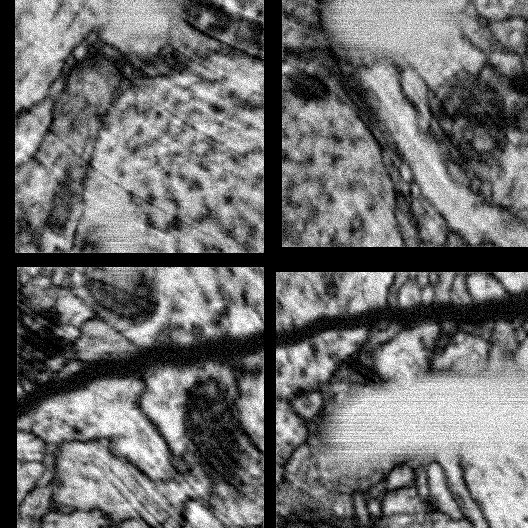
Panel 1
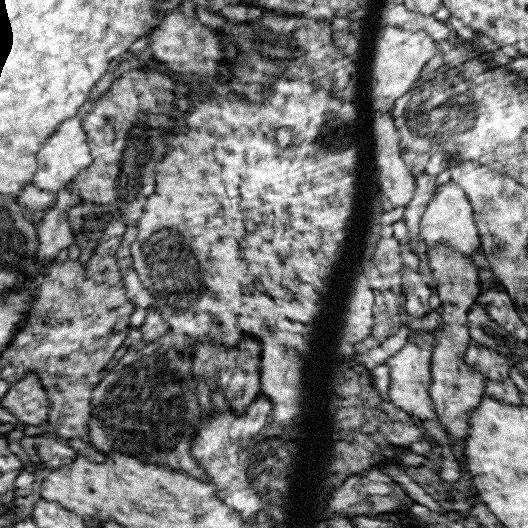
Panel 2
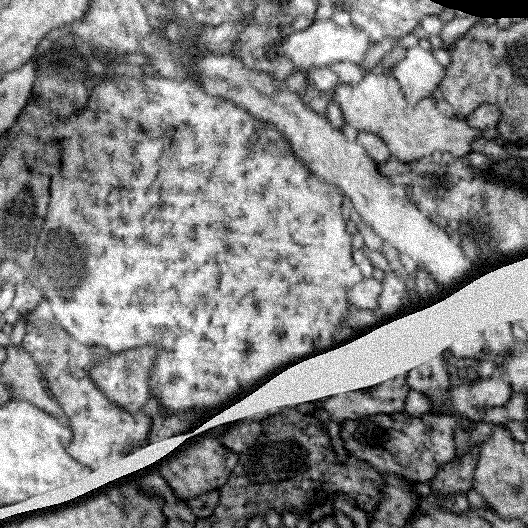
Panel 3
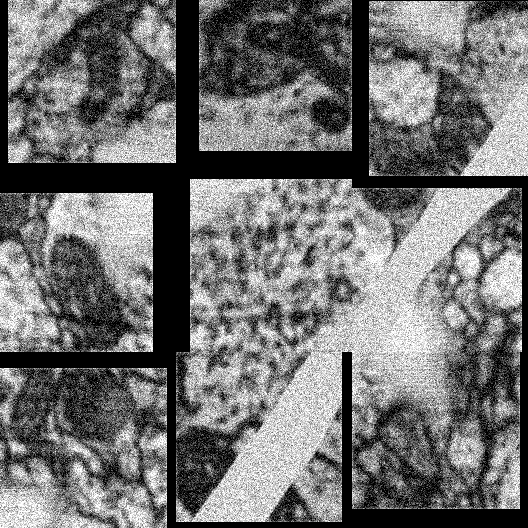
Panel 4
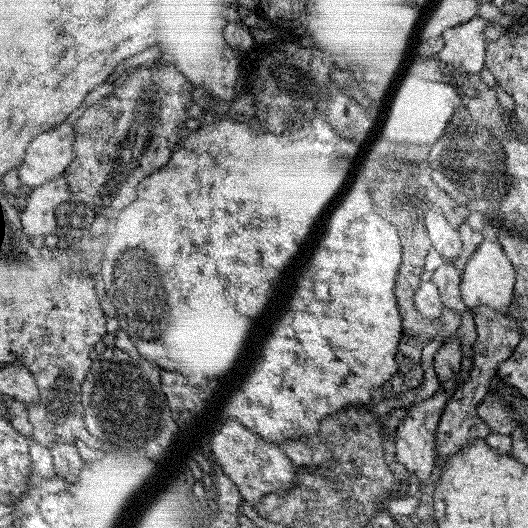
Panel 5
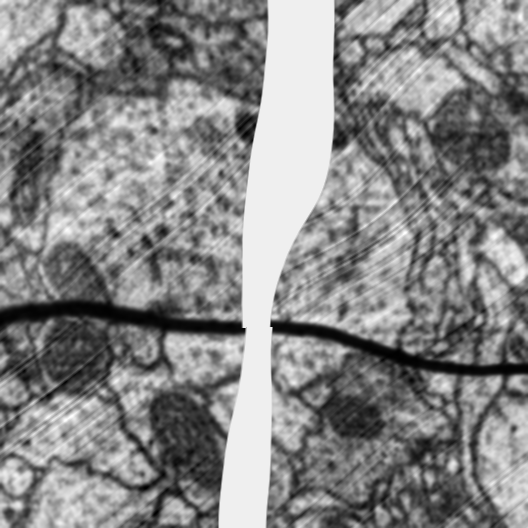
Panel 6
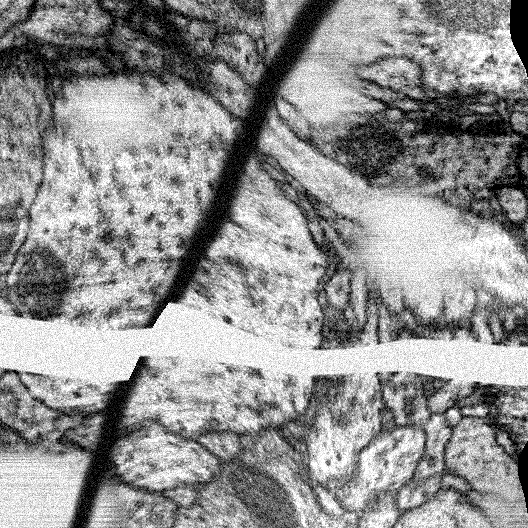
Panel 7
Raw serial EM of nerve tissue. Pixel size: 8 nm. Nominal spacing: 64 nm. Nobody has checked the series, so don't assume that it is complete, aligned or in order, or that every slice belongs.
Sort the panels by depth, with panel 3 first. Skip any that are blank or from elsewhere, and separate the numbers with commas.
3, 7, 1, 6, 2, 5, 4

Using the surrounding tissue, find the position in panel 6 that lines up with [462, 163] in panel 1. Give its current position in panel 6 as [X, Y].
[467, 172]

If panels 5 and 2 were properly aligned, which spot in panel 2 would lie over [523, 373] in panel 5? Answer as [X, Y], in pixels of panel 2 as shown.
[498, 305]

